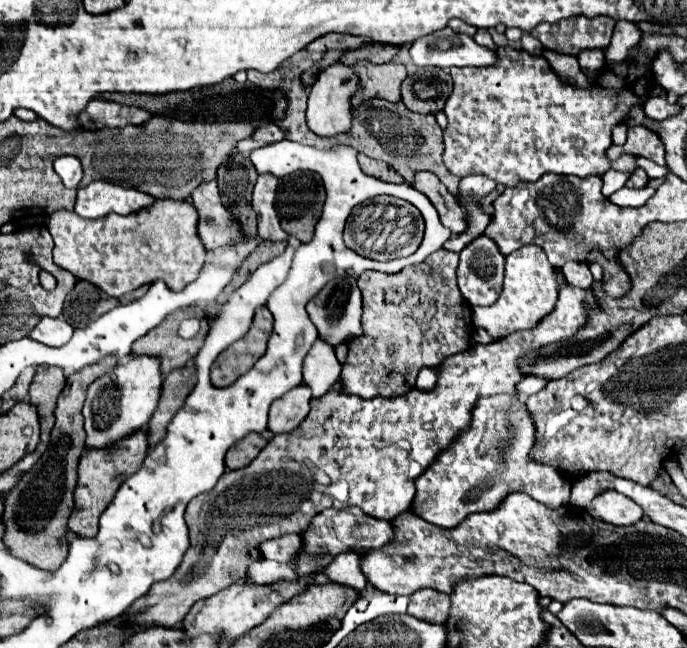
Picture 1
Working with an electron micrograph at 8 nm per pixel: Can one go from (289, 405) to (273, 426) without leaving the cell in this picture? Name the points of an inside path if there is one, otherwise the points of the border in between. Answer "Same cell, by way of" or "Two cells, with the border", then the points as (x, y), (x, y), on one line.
Same cell, by way of (281, 416)

